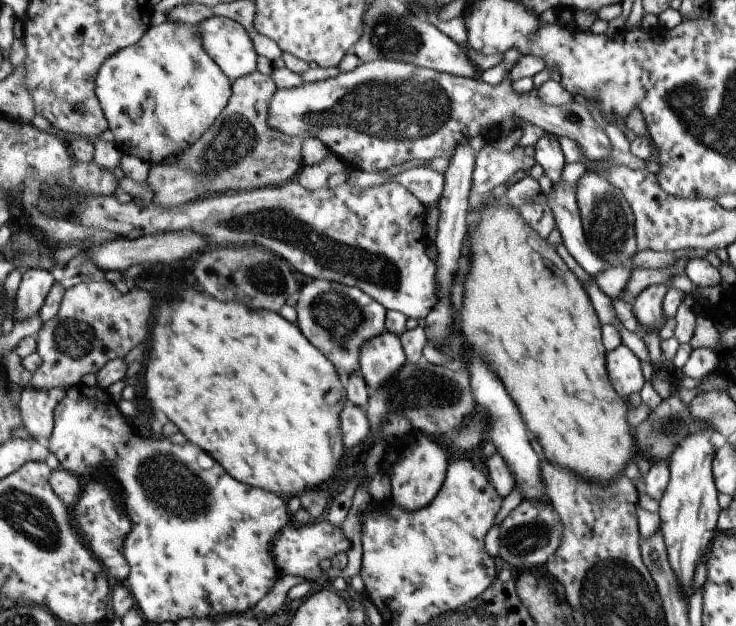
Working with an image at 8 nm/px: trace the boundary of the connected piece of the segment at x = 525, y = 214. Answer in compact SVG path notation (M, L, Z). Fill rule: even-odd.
M519 175L505 193L510 208L518 208L520 215L542 237L549 238L557 227L552 206L541 192L539 180L530 175Z

